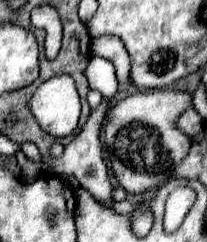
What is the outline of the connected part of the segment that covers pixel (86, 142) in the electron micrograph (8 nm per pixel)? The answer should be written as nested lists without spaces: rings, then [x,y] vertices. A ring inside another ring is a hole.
[[[102,99],[102,103],[90,113],[86,125],[82,127],[82,131],[74,137],[72,143],[66,145],[62,157],[53,157],[50,161],[46,162],[42,158],[39,161],[39,165],[43,172],[51,172],[56,175],[66,173],[66,175],[74,175],[80,183],[80,187],[84,187],[86,191],[90,191],[94,195],[94,199],[98,203],[104,203],[108,207],[110,199],[112,199],[112,185],[110,185],[110,179],[108,179],[108,169],[106,169],[106,163],[102,159],[102,147],[100,147],[100,127],[106,119],[106,113],[110,109],[110,99]]]

